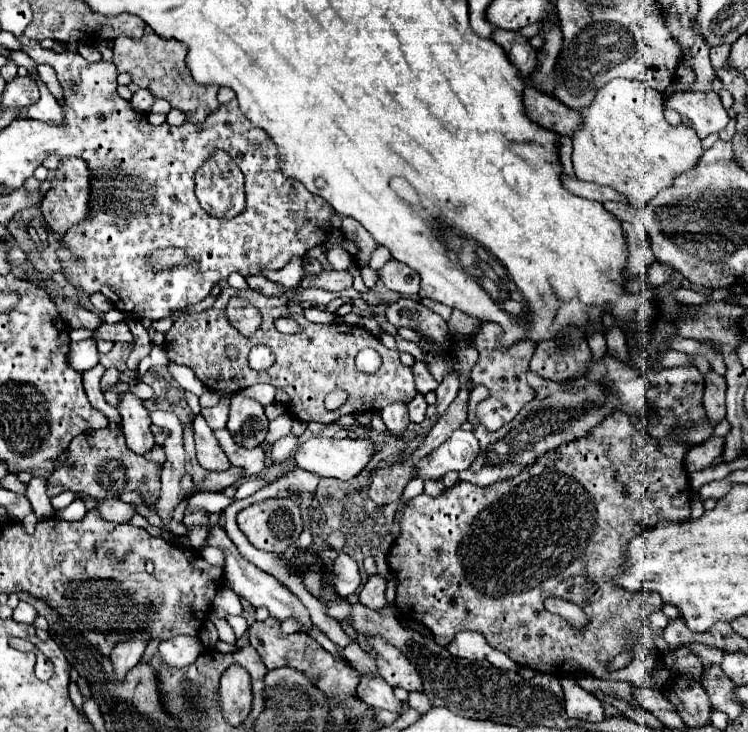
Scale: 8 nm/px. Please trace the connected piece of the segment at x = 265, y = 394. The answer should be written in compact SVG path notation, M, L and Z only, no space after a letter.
M255 385L255 387L249 387L247 391L243 391L247 397L253 397L257 399L263 407L275 403L275 389L271 385Z

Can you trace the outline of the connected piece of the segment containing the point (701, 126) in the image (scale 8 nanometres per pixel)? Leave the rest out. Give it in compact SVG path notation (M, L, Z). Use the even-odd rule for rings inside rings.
M715 91L677 93L665 101L665 107L691 119L699 139L705 139L709 133L719 133L729 123L729 115Z

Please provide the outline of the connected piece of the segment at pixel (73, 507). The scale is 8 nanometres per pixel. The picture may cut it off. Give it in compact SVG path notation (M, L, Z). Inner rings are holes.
M77 499L77 501L73 501L69 507L57 511L57 517L65 519L65 521L79 521L81 515L83 515L83 513L81 513L81 499Z

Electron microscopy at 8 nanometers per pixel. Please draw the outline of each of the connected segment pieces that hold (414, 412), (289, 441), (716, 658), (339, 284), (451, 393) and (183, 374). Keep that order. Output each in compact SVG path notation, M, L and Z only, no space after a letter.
M415 395L415 399L407 405L409 419L411 419L413 423L421 423L421 421L425 419L425 409L427 409L425 397L423 397L423 395Z
M288 434L287 436L280 438L273 443L272 457L275 465L284 464L286 462L291 451L297 444L297 441L297 437L292 434Z
M691 643L691 645L687 645L693 653L697 653L705 663L715 663L715 665L719 665L721 661L723 661L723 655L725 655L725 651L721 651L721 649L715 649L715 647L707 647L707 645L701 645L701 643Z
M323 271L321 275L305 275L299 287L321 287L327 291L341 291L353 287L353 277L349 271Z
M449 373L435 391L435 395L437 395L437 403L435 403L437 405L437 417L441 417L447 411L447 407L457 397L457 393L459 393L459 377L457 377L457 373Z
M169 363L167 365L171 377L185 389L185 391L191 391L195 395L203 395L205 393L205 385L195 377L193 369L185 367L185 365L177 365L177 363Z

